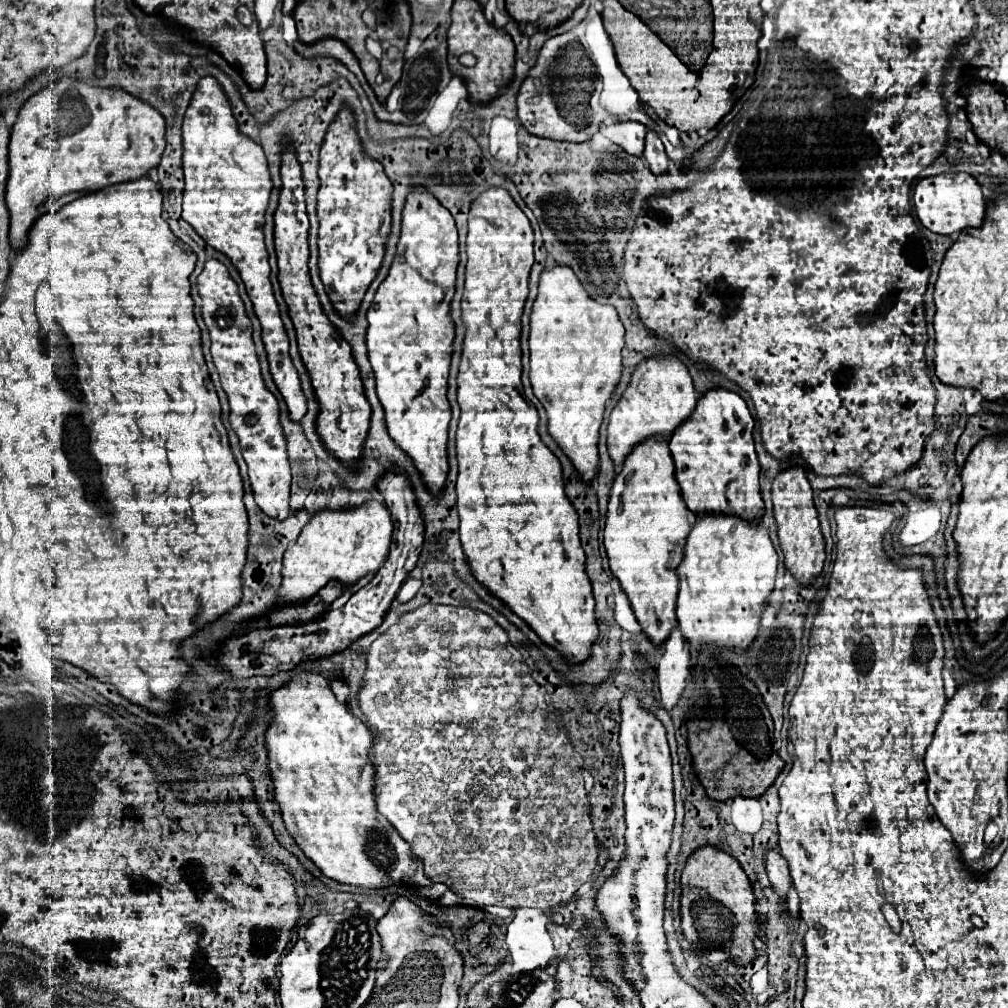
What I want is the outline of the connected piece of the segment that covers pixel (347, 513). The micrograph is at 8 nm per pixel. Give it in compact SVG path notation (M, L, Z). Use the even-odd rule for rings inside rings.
M365 501L359 507L321 509L309 517L295 545L287 547L283 557L283 583L279 601L299 603L313 597L331 579L355 585L369 573L373 575L385 561L391 545L393 521L385 503Z

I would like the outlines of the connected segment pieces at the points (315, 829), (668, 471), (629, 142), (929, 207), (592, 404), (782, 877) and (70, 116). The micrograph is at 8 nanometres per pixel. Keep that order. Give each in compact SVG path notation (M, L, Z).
M313 671L297 673L287 685L275 689L267 701L271 723L265 731L265 749L269 755L271 781L275 785L275 801L283 813L289 835L295 839L301 851L321 869L325 877L331 877L339 883L377 889L413 879L415 885L421 885L421 897L439 899L447 887L425 877L423 863L411 853L409 845L399 837L395 827L375 809L375 801L371 797L375 771L367 759L371 749L369 727L359 717L351 715L347 705L337 701L325 677Z
M649 437L637 443L611 485L603 543L609 567L625 589L641 629L657 645L663 643L677 625L675 603L679 579L675 569L683 557L689 529L691 511L675 479L669 441L663 437Z
M617 121L617 123L603 123L599 127L599 133L609 137L613 143L617 143L621 149L625 149L631 155L643 153L643 137L645 137L645 125L639 121Z
M941 173L933 177L923 177L915 185L913 203L921 225L939 235L959 233L965 227L979 227L983 223L987 205L981 185L969 173Z
M553 265L551 269L541 271L539 293L531 311L531 333L529 333L529 349L531 349L531 385L537 399L543 403L549 419L549 433L557 441L557 445L571 459L579 475L587 481L593 479L597 471L597 439L599 427L603 421L603 409L609 401L619 377L621 377L621 349L625 345L623 323L613 305L597 303L589 297L583 283L575 277L569 265Z
M769 849L765 853L765 867L767 867L767 875L769 881L773 885L773 889L787 899L787 891L789 891L789 869L787 869L787 861L785 857L779 853L779 849Z
M65 75L57 81L53 81L51 87L43 87L41 91L37 91L35 95L31 95L19 109L17 113L17 121L11 129L11 141L9 141L9 181L7 181L7 193L5 193L5 201L7 201L7 209L11 213L11 231L9 231L9 237L11 237L11 247L13 249L19 249L19 245L23 245L25 241L25 235L27 235L27 229L29 225L35 221L35 217L41 217L43 211L43 203L49 201L49 199L59 199L61 195L67 195L67 193L91 193L91 191L99 191L107 185L115 185L115 183L123 183L123 181L131 181L131 179L139 179L143 175L149 173L151 167L159 165L159 159L163 155L163 149L165 149L165 119L163 115L153 107L149 105L147 101L119 89L119 87L93 87L93 85L87 85L85 81L77 79L77 77L71 77L71 75Z

